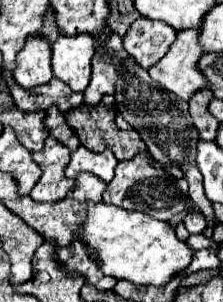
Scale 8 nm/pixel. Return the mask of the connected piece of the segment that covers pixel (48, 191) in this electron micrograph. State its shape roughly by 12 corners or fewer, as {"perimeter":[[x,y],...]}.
{"perimeter":[[53,137],[31,153],[43,171],[31,191],[41,203],[59,201],[75,187],[63,173],[69,153]]}

